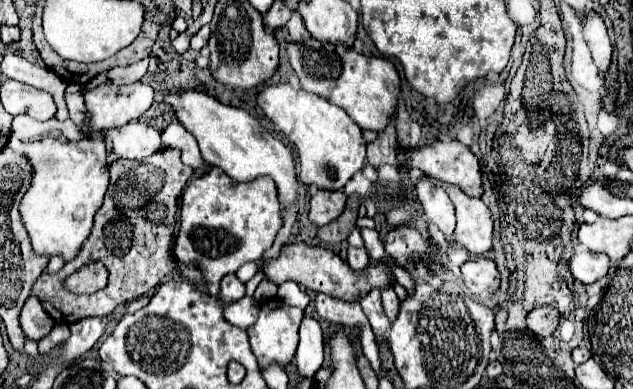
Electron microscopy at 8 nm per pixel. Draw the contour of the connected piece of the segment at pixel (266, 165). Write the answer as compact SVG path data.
M171 91L163 97L163 101L173 105L175 115L183 123L183 127L197 139L201 157L209 165L223 169L231 179L243 181L243 183L253 181L261 175L271 177L277 185L283 213L289 209L289 205L299 201L299 179L295 171L293 153L269 131L265 131L261 123L255 117L251 117L247 111L231 107L231 105L223 105L211 95L201 91L183 91L179 95Z

